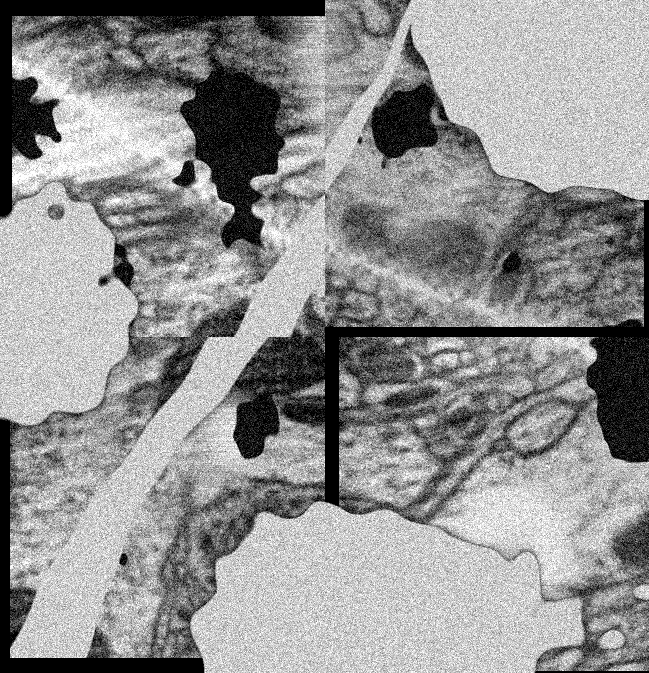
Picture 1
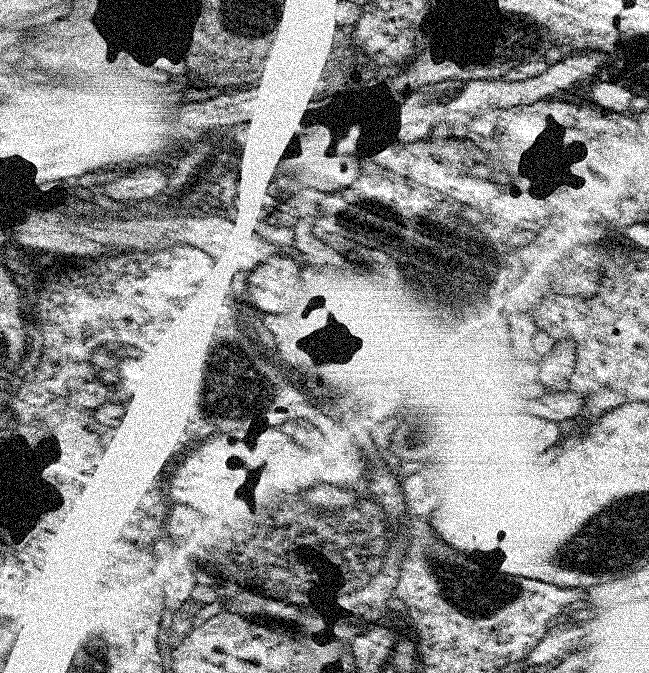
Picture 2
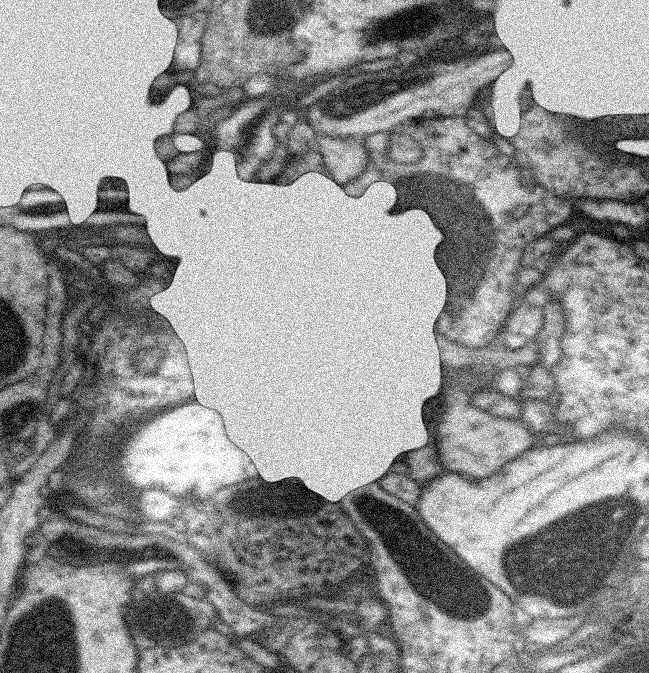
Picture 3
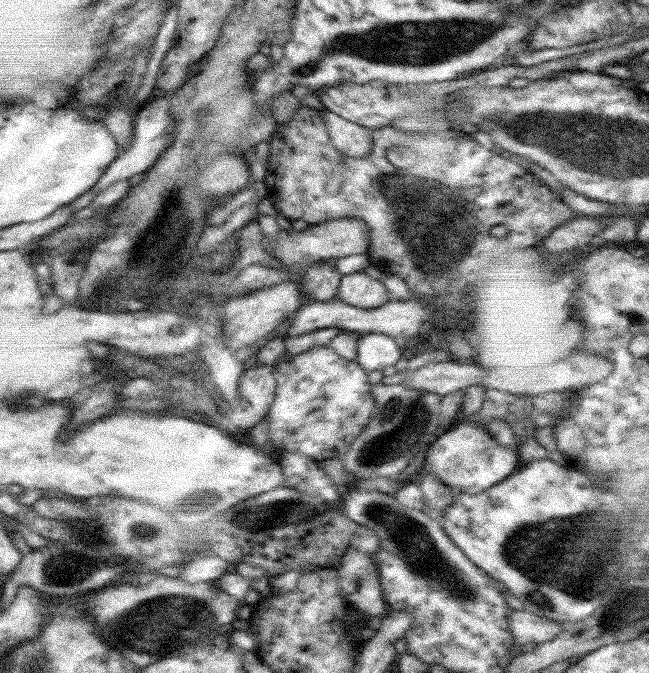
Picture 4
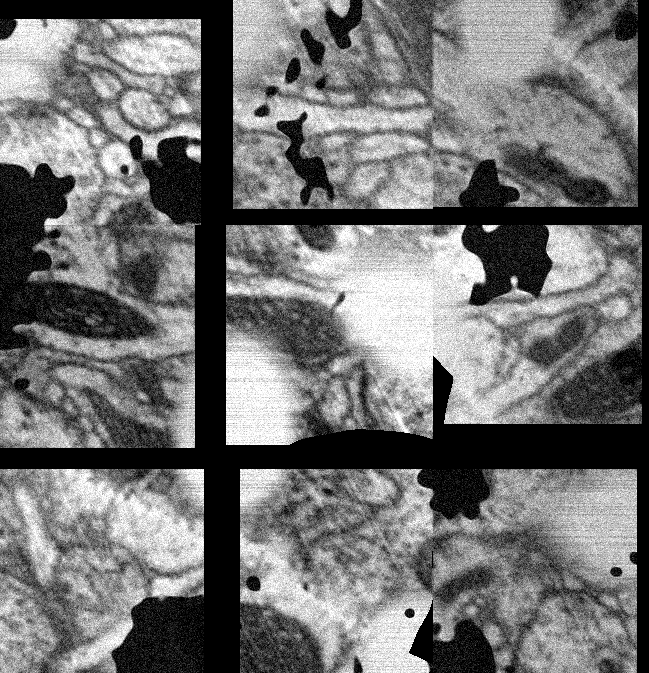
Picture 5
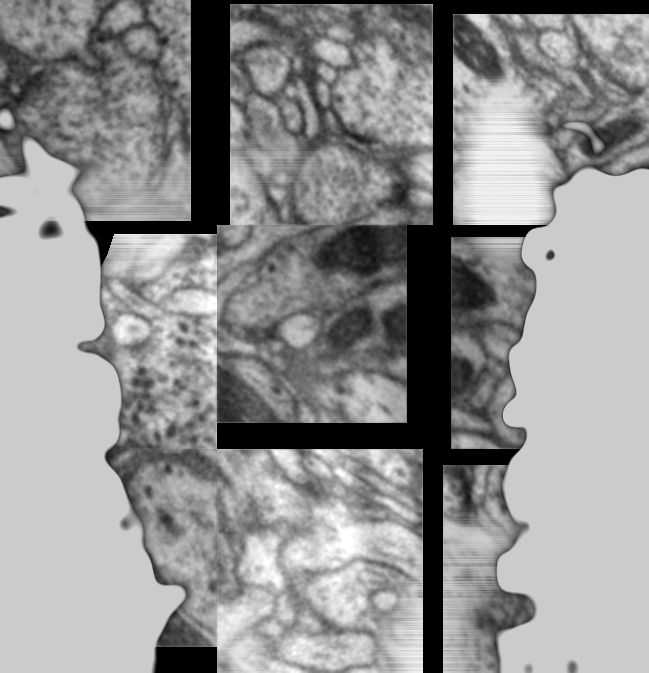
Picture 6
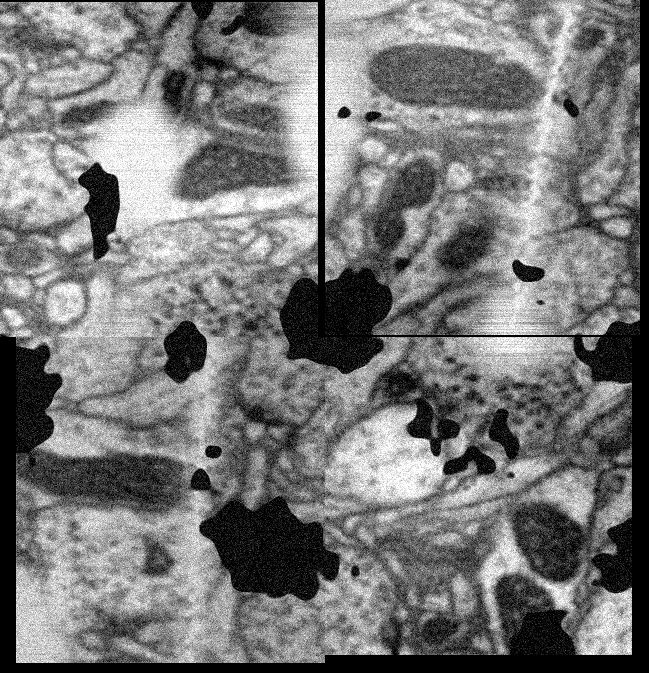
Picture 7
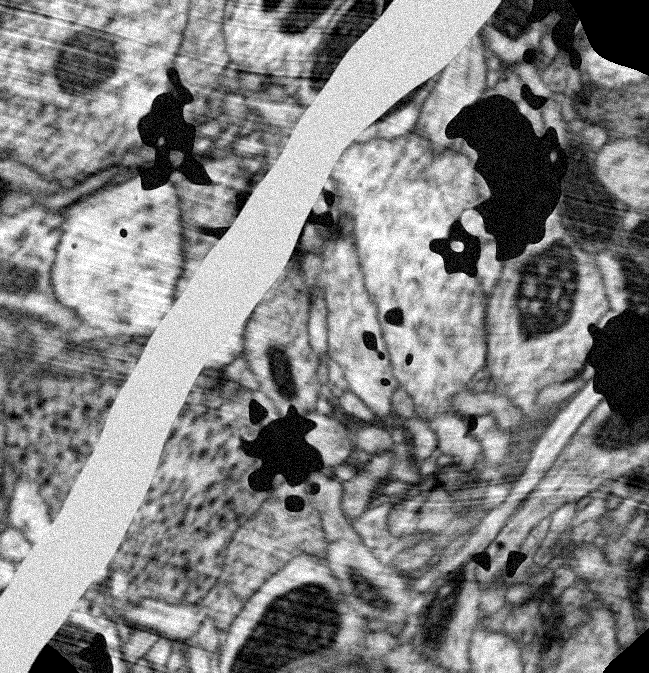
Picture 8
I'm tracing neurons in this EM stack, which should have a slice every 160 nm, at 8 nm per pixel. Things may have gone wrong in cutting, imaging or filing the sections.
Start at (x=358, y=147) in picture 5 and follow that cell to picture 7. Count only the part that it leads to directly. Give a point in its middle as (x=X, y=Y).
(x=302, y=233)

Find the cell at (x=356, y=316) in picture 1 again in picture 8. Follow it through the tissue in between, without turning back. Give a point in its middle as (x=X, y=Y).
(x=324, y=440)

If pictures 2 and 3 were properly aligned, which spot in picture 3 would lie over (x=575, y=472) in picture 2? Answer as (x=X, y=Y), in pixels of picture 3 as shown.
(x=555, y=473)

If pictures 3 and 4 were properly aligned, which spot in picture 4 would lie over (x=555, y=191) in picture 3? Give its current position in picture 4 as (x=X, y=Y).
(x=558, y=195)

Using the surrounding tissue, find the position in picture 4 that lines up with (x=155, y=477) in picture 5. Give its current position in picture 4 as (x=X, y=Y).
(x=443, y=423)

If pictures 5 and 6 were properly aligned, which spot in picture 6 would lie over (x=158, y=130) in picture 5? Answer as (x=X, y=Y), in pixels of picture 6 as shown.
(x=267, y=56)

